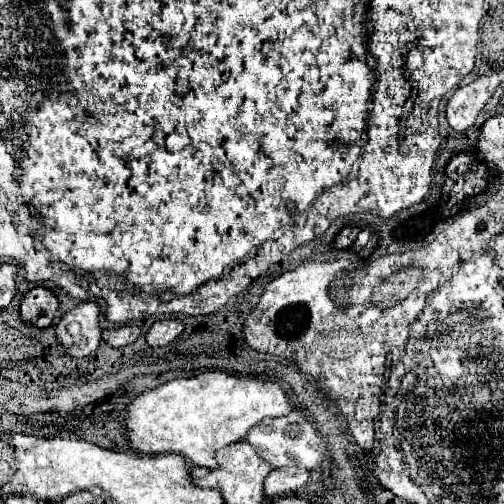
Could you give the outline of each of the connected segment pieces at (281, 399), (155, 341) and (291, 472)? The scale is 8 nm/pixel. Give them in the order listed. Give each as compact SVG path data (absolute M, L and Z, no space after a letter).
M207 371L195 377L167 381L133 399L127 407L127 429L131 447L141 453L177 453L193 465L217 469L215 453L219 449L247 437L249 429L261 419L281 417L293 409L289 395L275 381Z
M163 319L163 321L155 321L153 327L147 333L147 343L151 347L165 347L169 345L173 339L177 339L185 329L185 323L177 321L177 319Z
M299 467L273 469L265 481L265 495L269 499L277 499L283 495L295 495L299 489L303 489L307 485L309 477L311 477L311 473L307 469L299 469Z

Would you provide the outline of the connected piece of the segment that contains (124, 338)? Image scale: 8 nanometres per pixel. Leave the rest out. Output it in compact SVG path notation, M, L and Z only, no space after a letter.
M121 325L121 327L113 327L113 329L107 329L103 333L103 339L111 345L111 347L125 347L125 345L131 345L137 337L141 335L141 329L139 327L131 327L131 325Z

